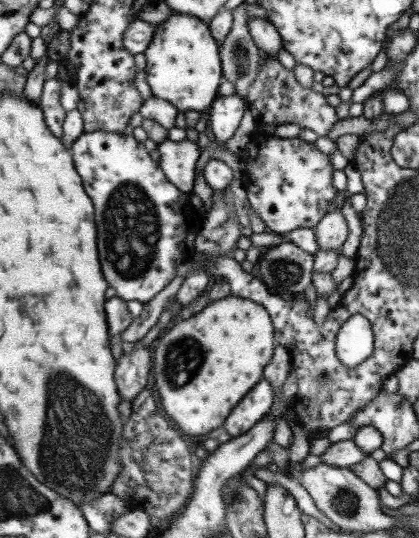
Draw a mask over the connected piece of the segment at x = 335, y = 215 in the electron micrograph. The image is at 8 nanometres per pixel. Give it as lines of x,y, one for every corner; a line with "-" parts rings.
341,206
334,207
315,227
318,245
321,250
338,249
345,245
349,238
349,222

